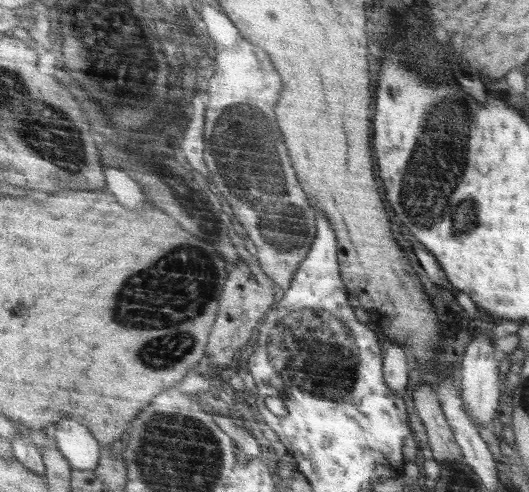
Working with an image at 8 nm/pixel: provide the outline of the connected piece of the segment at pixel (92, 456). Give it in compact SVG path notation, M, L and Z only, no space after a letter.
M64 421L56 431L58 447L74 469L94 469L97 466L102 447L94 436L90 435L86 425L78 421Z

